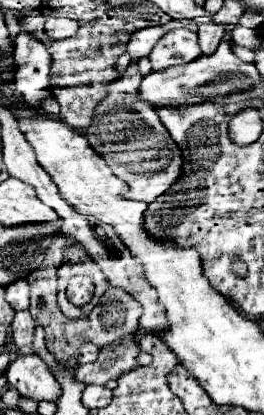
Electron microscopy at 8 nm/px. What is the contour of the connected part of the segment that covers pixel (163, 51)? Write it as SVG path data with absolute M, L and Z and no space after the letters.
M173 29L159 39L149 59L153 71L163 71L173 65L183 65L201 57L201 49L197 43L197 33L189 29Z

